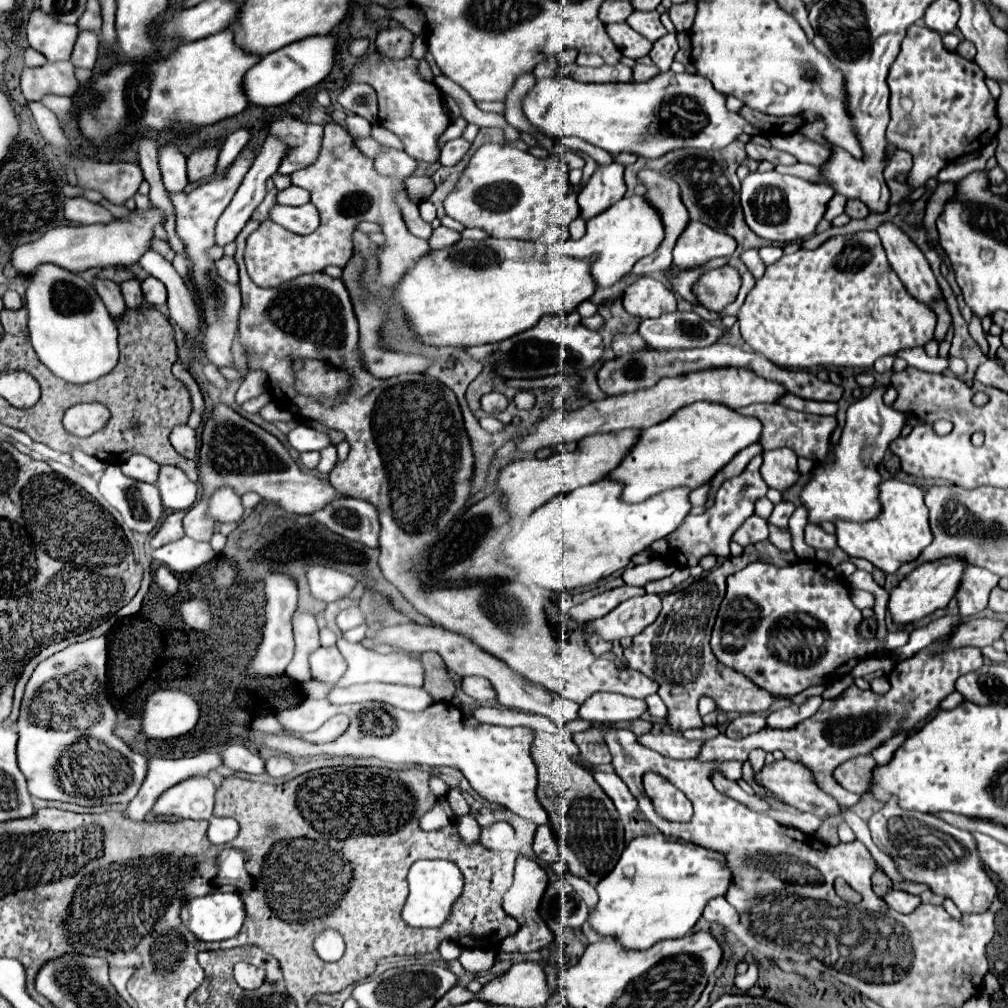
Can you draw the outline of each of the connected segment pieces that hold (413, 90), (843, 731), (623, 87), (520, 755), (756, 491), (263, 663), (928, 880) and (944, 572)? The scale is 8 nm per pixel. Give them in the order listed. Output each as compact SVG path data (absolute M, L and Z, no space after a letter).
M378 53L376 61L362 63L352 69L350 83L366 83L370 85L378 95L378 121L382 127L392 131L400 137L404 143L404 151L410 157L416 157L416 161L434 163L438 161L440 149L438 139L450 125L450 117L442 107L442 93L440 89L424 81L418 73L418 59L406 57L406 59L392 59L388 55Z
M928 645L914 657L904 659L894 667L894 671L890 673L892 687L888 693L877 694L871 689L862 690L852 685L840 697L824 701L812 717L804 719L792 729L762 729L738 741L728 739L726 735L718 735L716 739L702 743L700 757L696 759L698 761L718 761L718 763L722 761L742 761L744 763L748 759L748 751L752 751L754 747L762 747L764 751L770 751L770 753L780 749L786 759L806 765L814 773L820 789L832 795L842 807L852 807L860 801L860 795L846 791L834 779L834 769L848 759L870 755L878 745L882 745L884 741L888 741L890 737L898 733L916 731L918 723L926 721L936 711L940 701L954 691L956 679L980 667L982 667L982 653L976 647L948 649L936 655L936 649Z
M662 73L652 77L644 83L580 83L574 79L538 79L534 89L524 97L522 111L528 121L538 127L542 133L550 137L580 137L586 143L606 149L612 155L618 153L636 153L640 157L660 157L668 151L682 149L682 147L696 147L696 149L724 149L738 135L760 135L760 131L744 121L738 113L728 113L726 97L712 89L712 83L706 77L696 73Z
M376 701L344 705L340 711L350 717L350 727L340 739L328 745L312 745L298 741L300 749L294 747L290 749L290 753L300 753L300 755L290 755L290 757L328 753L328 755L350 755L350 757L378 757L384 761L408 763L408 765L456 767L464 773L464 777L470 781L472 789L480 797L498 803L536 825L548 823L548 815L540 805L536 793L538 791L536 765L530 757L530 745L534 739L532 729L498 727L480 721L474 729L468 729L464 727L462 709L444 701L438 701L418 713L410 713L394 705L376 703Z
M756 455L740 475L726 479L722 483L722 487L718 489L714 507L710 507L702 515L688 515L684 525L676 533L666 537L666 541L674 549L674 553L684 553L686 567L698 565L700 557L704 557L704 555L718 555L718 557L730 555L732 533L754 513L754 503L760 497L764 497L768 491L768 485L764 483L764 479L760 475L760 465L762 465L762 455Z
M268 573L264 577L264 593L266 593L266 625L264 625L264 639L258 647L254 661L248 665L250 675L282 675L288 663L294 657L294 635L292 635L292 613L296 611L298 587L296 579L288 577L286 573Z
M890 797L884 809L870 817L868 825L872 831L872 841L896 863L896 869L904 879L928 885L934 895L950 897L960 913L984 913L990 909L996 897L996 885L984 873L976 841L968 831L930 817L930 823L914 835L912 811L900 809L900 805L896 805L896 797Z
M942 557L942 559L934 559L934 561L918 565L892 591L888 607L892 611L894 621L898 621L898 623L912 623L916 619L922 619L926 615L930 615L936 609L946 607L950 603L950 599L956 595L958 587L960 587L960 581L962 581L966 565L968 563L964 559L960 559L960 557Z

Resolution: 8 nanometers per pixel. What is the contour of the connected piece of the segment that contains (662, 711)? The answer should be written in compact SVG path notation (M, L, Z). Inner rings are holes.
M650 695L646 697L646 703L648 703L648 713L652 719L660 719L660 721L666 721L668 717L668 709L662 705L662 699L658 695Z

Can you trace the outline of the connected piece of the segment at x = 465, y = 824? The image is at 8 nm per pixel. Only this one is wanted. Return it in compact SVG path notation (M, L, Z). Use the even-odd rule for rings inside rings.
M464 815L458 819L458 833L464 841L474 841L478 843L480 841L480 825L476 823L476 819L472 815Z

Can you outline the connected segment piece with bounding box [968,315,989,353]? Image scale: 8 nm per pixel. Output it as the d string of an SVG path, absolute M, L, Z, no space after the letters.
M973 315L970 323L968 324L968 330L970 336L976 341L977 345L982 349L984 353L988 353L989 344L986 340L986 332L982 329L982 321L978 316Z

